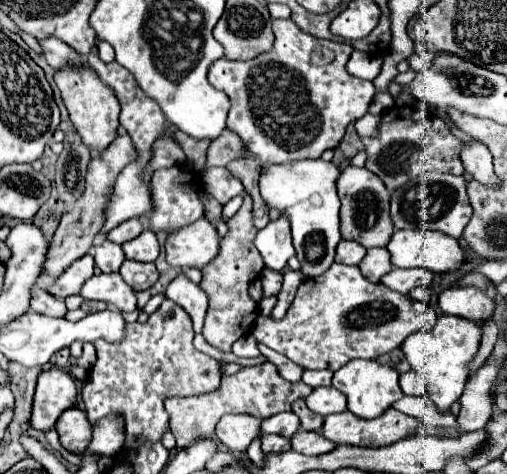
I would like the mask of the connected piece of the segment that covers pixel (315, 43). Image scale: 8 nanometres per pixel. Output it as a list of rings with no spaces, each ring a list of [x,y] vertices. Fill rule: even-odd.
[[[274,20],[272,30],[276,36],[274,48],[246,62],[232,62],[220,58],[208,72],[208,82],[226,92],[230,98],[228,128],[236,132],[246,148],[256,154],[264,164],[284,164],[300,158],[320,158],[328,148],[336,148],[342,140],[346,126],[356,122],[368,112],[368,104],[376,92],[370,80],[354,78],[346,72],[346,62],[352,54],[350,44],[320,40],[302,32],[292,20]]]

